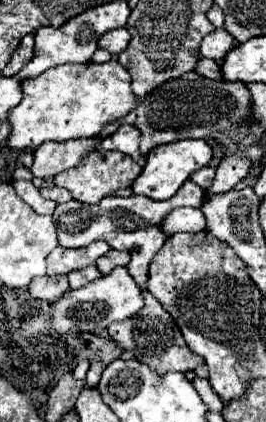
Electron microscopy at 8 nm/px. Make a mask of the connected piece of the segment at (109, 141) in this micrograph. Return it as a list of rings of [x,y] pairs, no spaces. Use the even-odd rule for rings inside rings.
[[[120,125],[120,129],[104,137],[98,145],[98,151],[120,151],[130,155],[134,161],[140,159],[140,131],[134,125]]]

